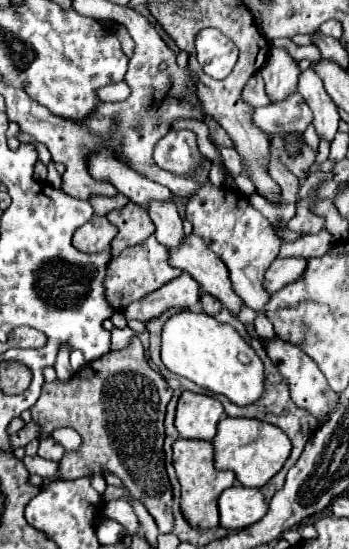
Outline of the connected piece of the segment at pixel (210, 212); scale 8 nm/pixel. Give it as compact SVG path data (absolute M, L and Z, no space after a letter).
M211 184L201 186L187 202L187 220L193 224L193 232L225 262L235 294L259 314L265 314L269 292L263 288L265 268L279 256L281 240L275 236L269 220L259 214L245 194L231 188L215 188Z

